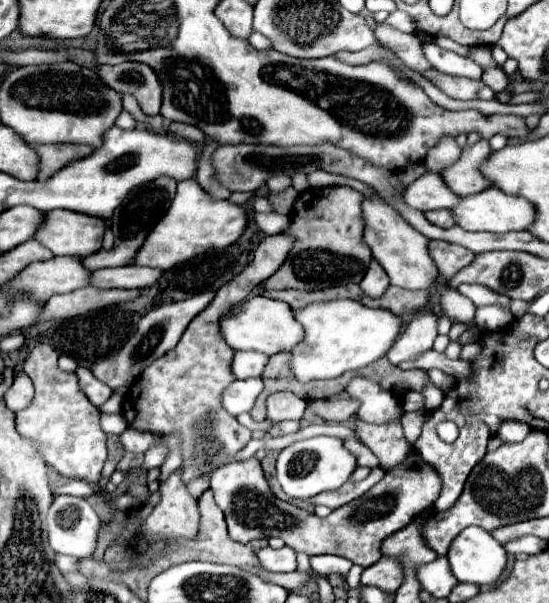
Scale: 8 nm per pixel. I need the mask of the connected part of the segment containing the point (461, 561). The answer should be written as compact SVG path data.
M467 527L453 539L447 559L459 581L491 585L505 569L507 553L489 531L481 527Z

